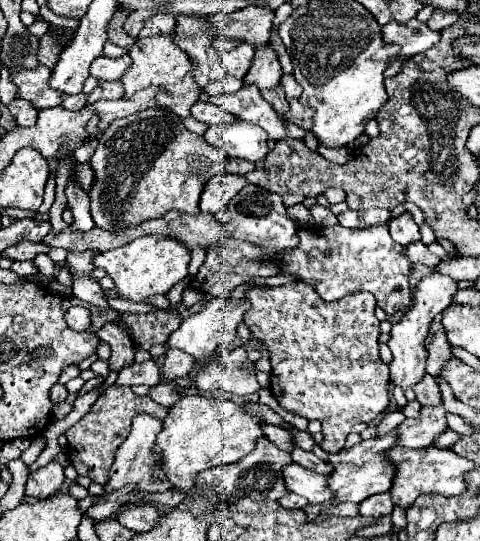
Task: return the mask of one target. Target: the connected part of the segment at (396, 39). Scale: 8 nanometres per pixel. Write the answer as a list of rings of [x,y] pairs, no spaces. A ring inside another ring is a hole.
[[[417,18],[399,24],[389,22],[383,28],[383,40],[385,44],[399,44],[401,50],[397,56],[415,56],[419,52],[425,52],[427,48],[435,46],[439,42],[441,34],[427,28],[427,24],[419,22]]]

